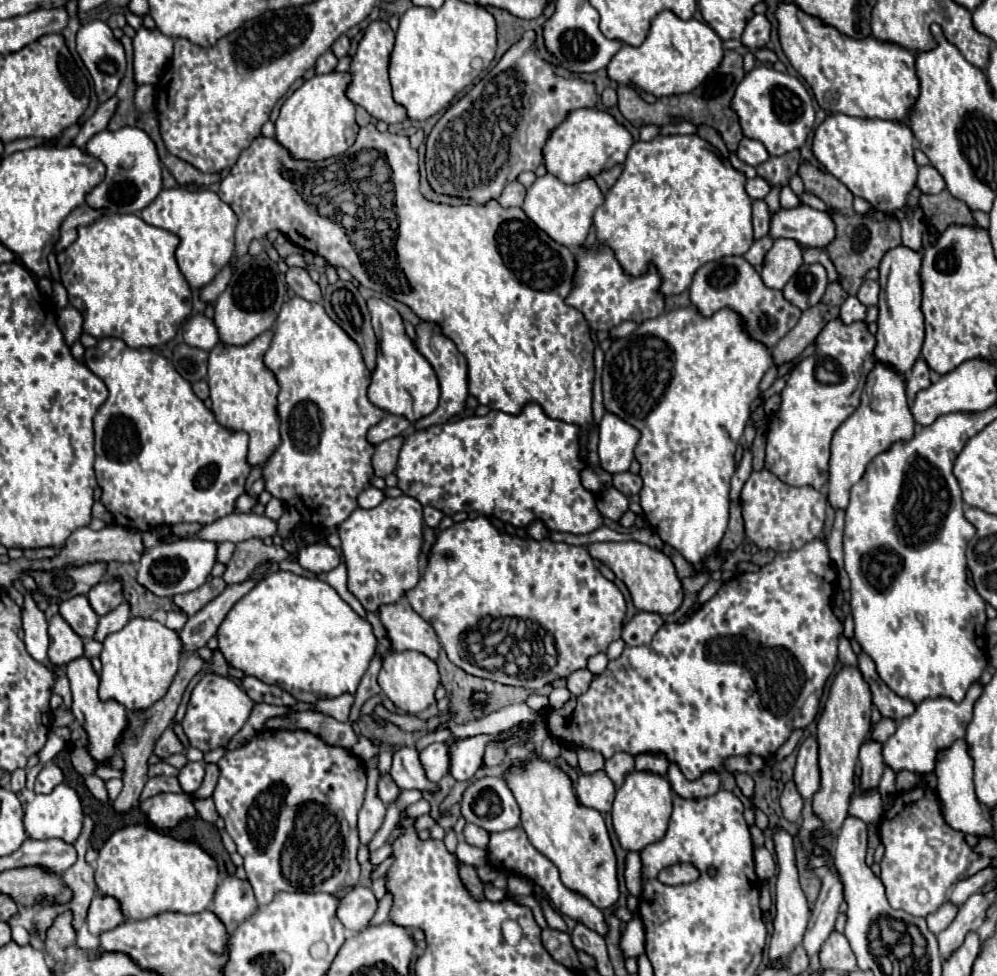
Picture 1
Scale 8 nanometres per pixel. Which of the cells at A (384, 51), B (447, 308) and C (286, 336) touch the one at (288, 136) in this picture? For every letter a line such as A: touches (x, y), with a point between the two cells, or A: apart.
A: touches (347, 89)
B: touches (315, 160)
C: apart

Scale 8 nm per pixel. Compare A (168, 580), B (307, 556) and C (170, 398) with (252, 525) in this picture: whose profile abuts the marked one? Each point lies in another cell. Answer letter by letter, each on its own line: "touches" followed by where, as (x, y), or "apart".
A: touches (206, 540)
B: apart
C: touches (219, 519)

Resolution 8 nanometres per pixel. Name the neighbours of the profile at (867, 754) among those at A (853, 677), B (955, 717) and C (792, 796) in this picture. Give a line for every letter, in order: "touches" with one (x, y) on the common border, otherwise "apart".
A: touches (859, 748)
B: touches (882, 754)
C: apart

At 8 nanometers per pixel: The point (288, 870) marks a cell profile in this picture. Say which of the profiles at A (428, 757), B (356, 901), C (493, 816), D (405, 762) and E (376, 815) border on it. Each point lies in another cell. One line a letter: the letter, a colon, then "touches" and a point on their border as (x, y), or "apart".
A: apart
B: touches (347, 889)
C: apart
D: apart
E: touches (362, 804)

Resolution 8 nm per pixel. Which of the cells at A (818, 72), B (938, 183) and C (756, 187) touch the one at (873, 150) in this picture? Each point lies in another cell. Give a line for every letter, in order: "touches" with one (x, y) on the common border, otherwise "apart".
A: touches (867, 117)
B: touches (916, 176)
C: apart

